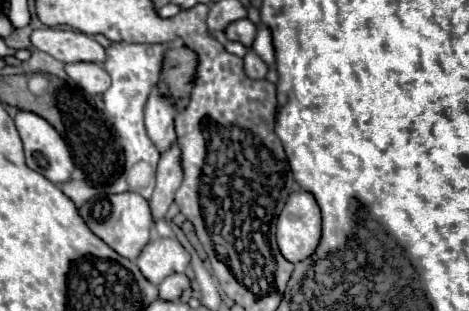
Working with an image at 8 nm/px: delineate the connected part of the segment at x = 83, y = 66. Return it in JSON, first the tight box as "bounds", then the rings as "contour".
{"bounds":[66,62,110,94],"contour":[[[74,62],[66,64],[66,74],[88,94],[104,94],[110,88],[110,76],[96,62]]]}

